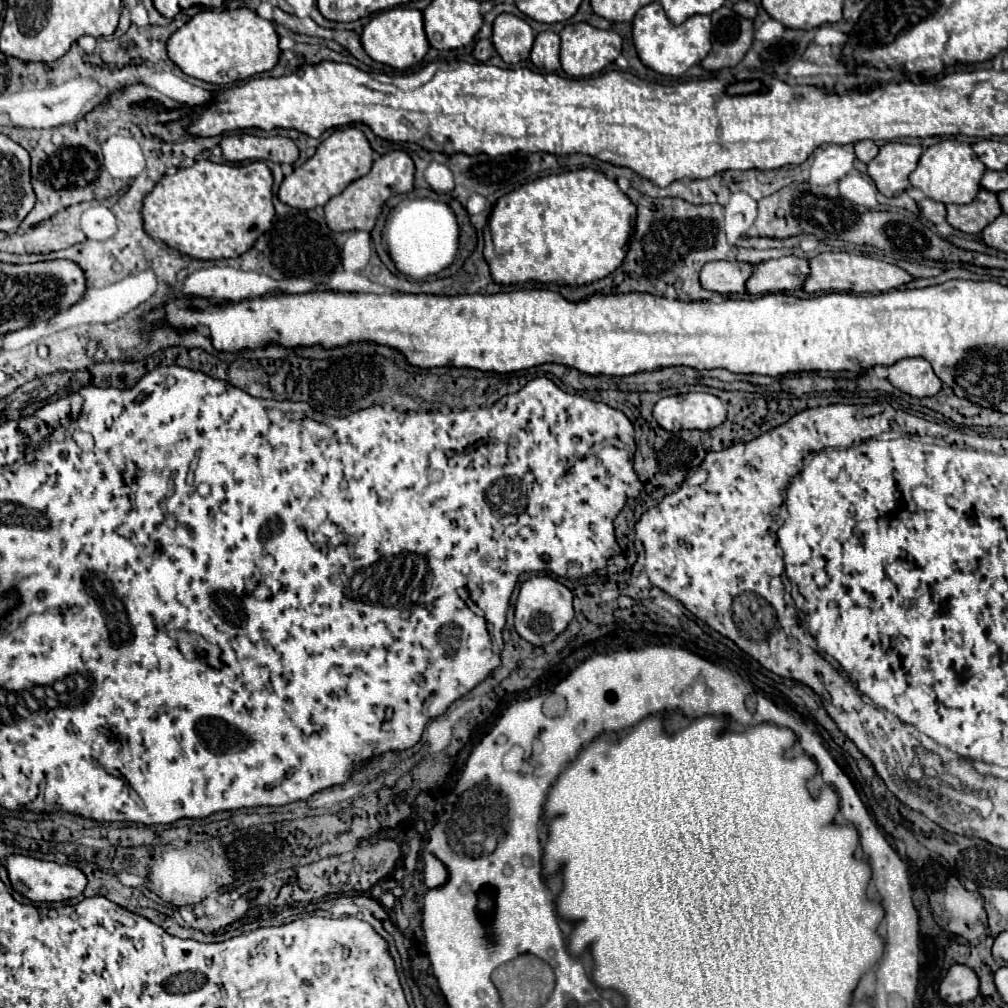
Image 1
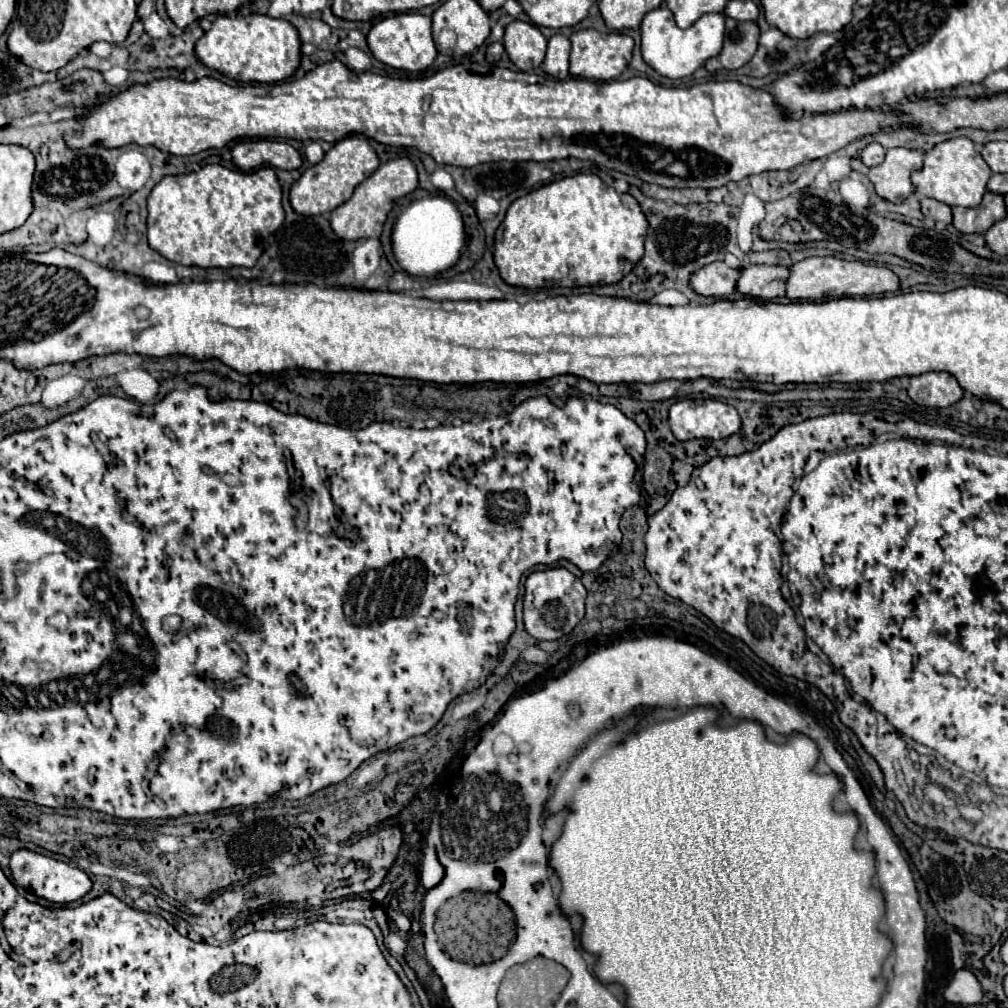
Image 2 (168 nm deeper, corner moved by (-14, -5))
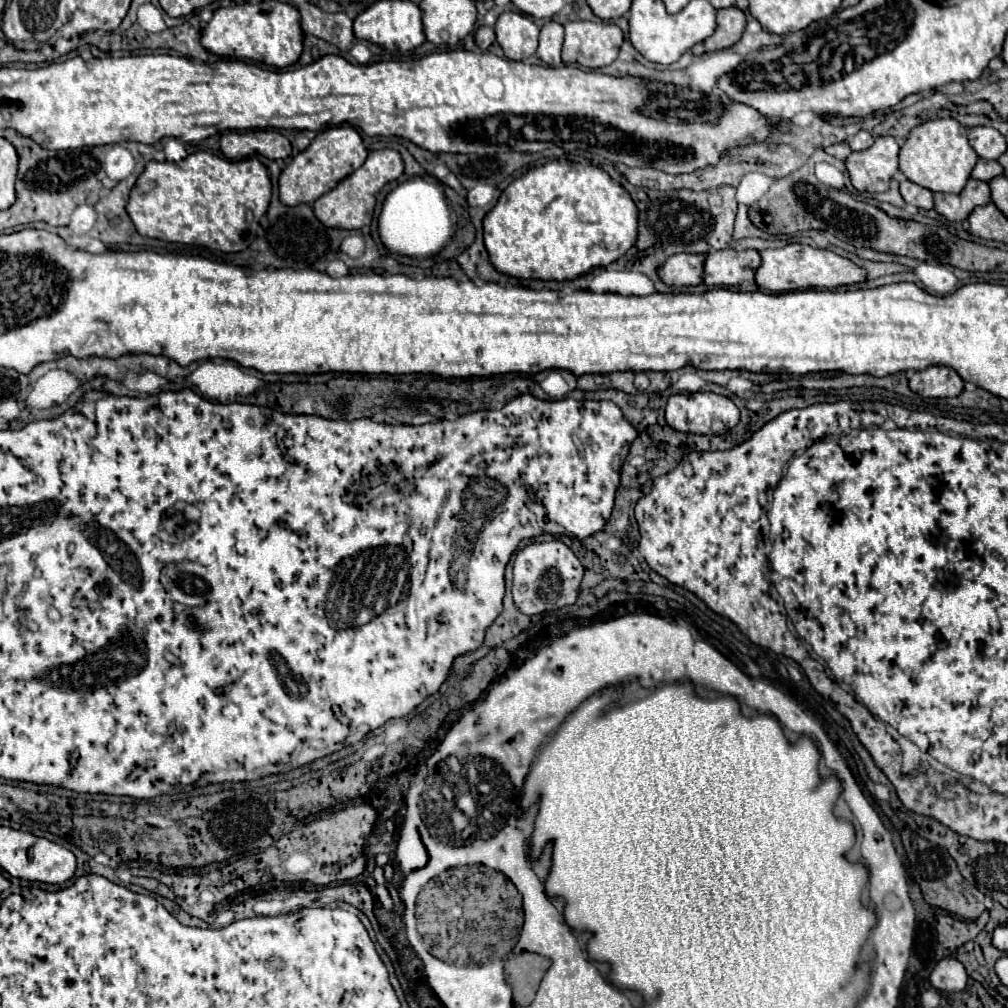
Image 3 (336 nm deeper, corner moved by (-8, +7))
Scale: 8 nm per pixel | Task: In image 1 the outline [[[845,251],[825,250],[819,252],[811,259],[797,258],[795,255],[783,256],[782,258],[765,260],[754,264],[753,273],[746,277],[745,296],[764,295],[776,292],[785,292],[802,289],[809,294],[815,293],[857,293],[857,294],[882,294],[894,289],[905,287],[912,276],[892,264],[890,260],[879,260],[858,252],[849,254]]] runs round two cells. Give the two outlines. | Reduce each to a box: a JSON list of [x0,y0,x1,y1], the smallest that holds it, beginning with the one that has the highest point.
[[802,249,912,294],[745,255,810,296]]

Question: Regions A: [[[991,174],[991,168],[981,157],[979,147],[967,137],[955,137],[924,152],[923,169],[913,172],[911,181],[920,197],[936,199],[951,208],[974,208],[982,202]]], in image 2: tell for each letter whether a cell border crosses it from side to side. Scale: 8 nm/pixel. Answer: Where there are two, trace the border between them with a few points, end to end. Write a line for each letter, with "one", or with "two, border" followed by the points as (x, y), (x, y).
A: one

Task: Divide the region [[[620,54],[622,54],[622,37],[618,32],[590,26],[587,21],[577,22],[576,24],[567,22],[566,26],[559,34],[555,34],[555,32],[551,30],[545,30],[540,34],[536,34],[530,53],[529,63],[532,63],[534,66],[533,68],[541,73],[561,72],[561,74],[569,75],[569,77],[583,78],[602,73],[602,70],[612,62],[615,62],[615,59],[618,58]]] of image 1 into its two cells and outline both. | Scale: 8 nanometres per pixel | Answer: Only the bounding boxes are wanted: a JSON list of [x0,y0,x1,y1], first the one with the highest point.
[[558,21,622,78],[529,30,561,73]]

